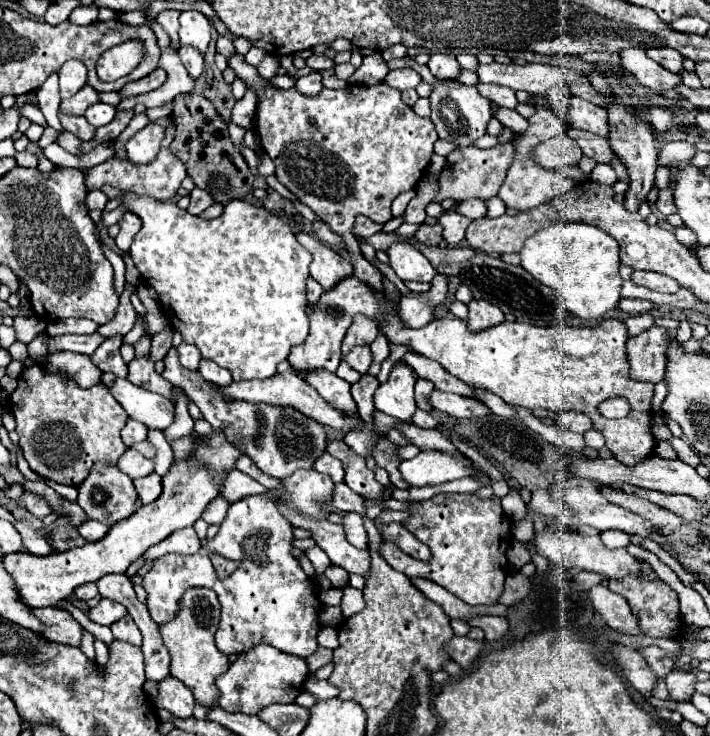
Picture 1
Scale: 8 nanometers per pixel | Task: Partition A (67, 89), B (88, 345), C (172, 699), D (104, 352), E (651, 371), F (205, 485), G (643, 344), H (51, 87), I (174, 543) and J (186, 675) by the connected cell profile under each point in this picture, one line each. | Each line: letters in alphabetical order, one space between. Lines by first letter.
A
B
C
D
E G
F
H
I
J

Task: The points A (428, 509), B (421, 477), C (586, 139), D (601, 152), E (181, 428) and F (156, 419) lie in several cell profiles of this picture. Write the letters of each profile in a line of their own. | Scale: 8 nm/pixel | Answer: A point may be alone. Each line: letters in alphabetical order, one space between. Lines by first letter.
A
B
C D
E
F

